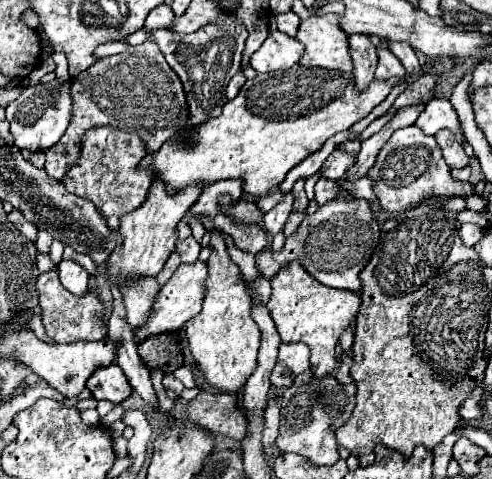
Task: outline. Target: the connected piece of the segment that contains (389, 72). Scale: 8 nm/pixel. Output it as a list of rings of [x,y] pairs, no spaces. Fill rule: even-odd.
[[[386,44],[376,46],[376,52],[378,52],[378,68],[376,68],[376,78],[378,80],[390,78],[390,76],[404,76],[406,74],[402,62],[386,48]]]

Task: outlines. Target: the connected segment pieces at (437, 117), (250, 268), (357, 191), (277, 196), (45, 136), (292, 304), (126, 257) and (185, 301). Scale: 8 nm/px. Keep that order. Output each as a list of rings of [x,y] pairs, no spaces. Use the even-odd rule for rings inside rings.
[[[434,98],[434,100],[430,100],[428,106],[424,108],[424,112],[420,114],[420,118],[416,120],[416,126],[418,126],[422,132],[432,134],[432,136],[434,136],[438,130],[448,128],[448,130],[456,136],[456,140],[458,140],[460,144],[466,142],[464,132],[462,132],[462,126],[460,126],[460,122],[458,122],[458,116],[456,116],[456,112],[454,112],[450,100],[446,100],[446,98]]]
[[[225,234],[225,242],[231,259],[238,265],[240,272],[247,282],[261,277],[258,268],[256,268],[254,254],[236,248],[232,237],[228,234]]]
[[[362,176],[362,178],[354,180],[352,184],[344,182],[342,186],[344,186],[346,190],[350,190],[350,194],[352,194],[354,198],[366,198],[366,200],[372,204],[374,216],[378,218],[378,210],[380,210],[380,206],[378,206],[378,202],[376,202],[376,196],[374,196],[374,192],[372,192],[372,180],[370,180],[368,176]]]
[[[274,190],[272,194],[266,194],[266,196],[260,196],[258,200],[256,200],[256,206],[262,210],[262,212],[268,212],[274,204],[278,204],[278,200],[282,200],[282,192],[278,192],[278,190]]]
[[[56,80],[54,84],[28,86],[26,92],[22,92],[22,96],[6,108],[6,120],[10,122],[10,132],[14,134],[18,148],[28,148],[32,152],[46,152],[62,138],[70,122],[70,112],[72,112],[70,82],[60,86],[60,82]]]
[[[296,260],[286,264],[272,278],[272,298],[266,304],[282,342],[304,342],[310,348],[310,368],[316,378],[332,374],[336,368],[336,344],[344,328],[356,320],[360,296],[318,284]]]
[[[160,178],[152,180],[148,196],[140,208],[122,216],[118,232],[122,234],[122,242],[114,248],[112,256],[108,258],[108,276],[114,284],[138,278],[138,276],[156,276],[160,268],[166,264],[168,256],[174,252],[174,244],[178,238],[176,226],[186,216],[186,212],[196,204],[198,196],[202,194],[202,186],[190,186],[176,194],[166,192],[166,184]]]
[[[196,260],[194,264],[180,264],[180,268],[176,268],[172,278],[160,288],[160,292],[154,300],[154,306],[152,306],[152,314],[148,316],[146,324],[142,328],[134,330],[136,342],[140,344],[150,336],[164,334],[164,332],[176,332],[190,318],[194,318],[202,308],[202,280],[206,280],[206,264],[204,262]]]

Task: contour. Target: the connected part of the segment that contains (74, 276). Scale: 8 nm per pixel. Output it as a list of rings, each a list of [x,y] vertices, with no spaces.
[[[62,260],[58,264],[58,272],[60,272],[60,282],[76,296],[82,296],[88,290],[88,280],[90,274],[76,262],[72,260]]]

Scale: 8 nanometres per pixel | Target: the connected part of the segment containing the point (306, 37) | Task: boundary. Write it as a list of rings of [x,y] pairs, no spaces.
[[[312,14],[308,20],[302,20],[296,40],[304,44],[302,66],[352,72],[354,66],[346,50],[348,36],[338,28],[338,14]]]

